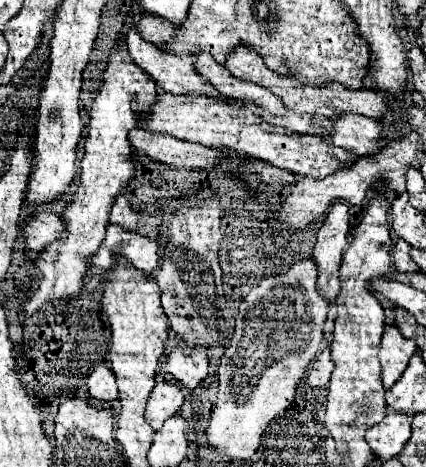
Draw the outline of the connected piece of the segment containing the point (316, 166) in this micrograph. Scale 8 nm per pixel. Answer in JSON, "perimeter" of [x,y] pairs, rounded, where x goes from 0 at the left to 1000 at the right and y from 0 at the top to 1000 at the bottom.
{"perimeter":[[[380,197],[362,231],[352,231],[352,248],[329,270],[357,283],[394,287],[418,300],[460,304],[474,313],[554,317],[638,355],[653,355],[695,373],[718,373],[732,381],[761,381],[779,373],[779,364],[793,364],[798,355],[817,355],[831,343],[831,330],[793,313],[775,313],[770,304],[756,300],[751,287],[700,287],[676,274],[629,266],[615,248],[592,244],[587,236],[559,236],[526,218],[474,210],[474,206],[408,206],[408,201]]]}

